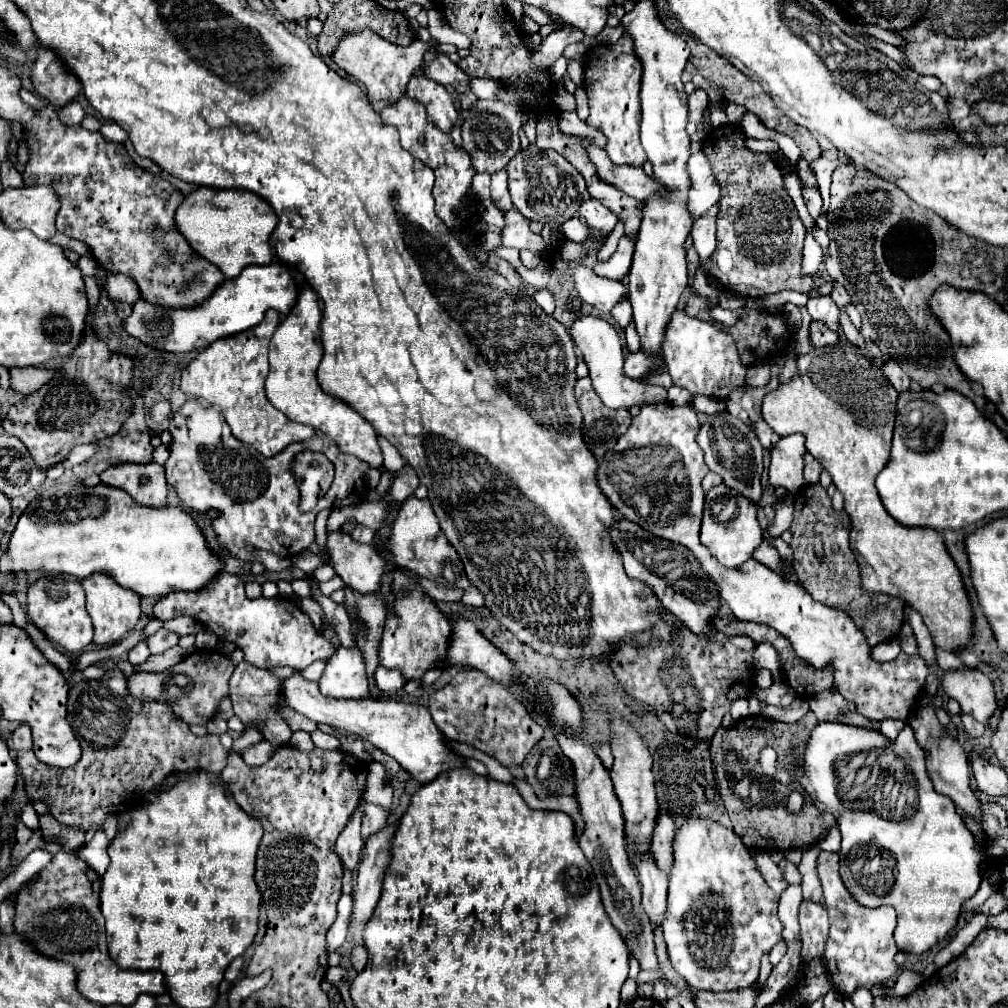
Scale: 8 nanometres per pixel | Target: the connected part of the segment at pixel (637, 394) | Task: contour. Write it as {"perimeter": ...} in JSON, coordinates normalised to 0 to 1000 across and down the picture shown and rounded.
{"perimeter":[[[575,314],[571,316],[565,326],[563,326],[567,338],[569,338],[569,344],[577,350],[577,356],[579,360],[583,362],[583,374],[587,376],[587,384],[589,388],[595,392],[597,400],[607,404],[607,406],[613,406],[613,404],[619,404],[619,406],[625,406],[629,402],[647,402],[647,400],[657,400],[663,396],[661,392],[661,386],[659,384],[651,384],[651,382],[639,382],[631,376],[625,376],[621,374],[619,370],[619,352],[617,352],[617,340],[615,340],[615,334],[611,330],[611,326],[595,316],[595,314]]]}

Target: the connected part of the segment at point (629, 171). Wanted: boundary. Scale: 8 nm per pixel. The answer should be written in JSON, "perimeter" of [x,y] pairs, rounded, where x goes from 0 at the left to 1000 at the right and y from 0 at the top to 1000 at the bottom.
{"perimeter":[[[583,144],[581,152],[583,152],[583,158],[591,164],[593,178],[603,184],[609,184],[611,188],[617,188],[617,191],[621,191],[623,195],[637,199],[647,191],[659,189],[659,186],[649,182],[647,176],[641,176],[635,166],[629,168],[625,164],[615,164],[615,166],[609,164],[603,152],[599,148],[593,148],[591,144]]]}

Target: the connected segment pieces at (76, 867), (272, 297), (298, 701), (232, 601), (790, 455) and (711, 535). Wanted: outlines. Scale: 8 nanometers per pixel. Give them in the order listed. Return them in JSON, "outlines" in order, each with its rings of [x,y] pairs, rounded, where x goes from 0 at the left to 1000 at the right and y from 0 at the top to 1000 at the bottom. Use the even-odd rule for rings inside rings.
{"outlines":[[[[58,846],[48,860],[40,864],[36,876],[18,884],[14,924],[24,926],[36,943],[69,953],[77,963],[77,983],[103,999],[131,997],[137,987],[161,987],[163,967],[157,963],[123,963],[109,953],[105,943],[105,922],[99,906],[99,870],[77,848]]],[[[280,261],[268,263],[248,263],[240,267],[240,271],[232,277],[224,277],[220,283],[212,287],[212,291],[192,305],[163,305],[157,301],[149,301],[145,297],[137,297],[131,305],[131,311],[121,318],[121,326],[139,336],[143,342],[167,348],[167,350],[187,350],[198,348],[210,342],[214,336],[228,334],[240,330],[260,319],[263,310],[274,307],[276,311],[286,311],[296,295],[296,283],[288,275],[286,267]]],[[[298,668],[290,670],[288,674],[282,674],[280,689],[286,701],[294,703],[302,711],[312,713],[313,717],[323,717],[327,721],[333,721],[337,725],[345,725],[355,729],[357,733],[367,735],[371,741],[381,745],[383,749],[391,751],[413,775],[427,777],[437,767],[460,761],[460,753],[448,747],[448,743],[438,733],[437,723],[431,719],[427,707],[419,699],[409,697],[397,697],[397,695],[327,695],[321,691],[315,684],[315,678],[304,676]]],[[[220,568],[216,574],[212,574],[212,580],[204,584],[204,588],[177,586],[161,592],[153,600],[153,612],[159,616],[167,616],[177,610],[190,612],[192,616],[210,624],[220,636],[224,634],[232,638],[236,644],[242,646],[244,656],[254,662],[268,664],[286,660],[302,666],[313,654],[325,654],[327,650],[331,650],[329,638],[313,628],[308,612],[300,608],[294,598],[278,590],[270,594],[246,594],[242,590],[242,576],[236,570]]],[[[788,430],[776,434],[764,449],[764,481],[778,483],[782,489],[790,489],[798,481],[798,432]]],[[[718,479],[704,485],[698,501],[694,535],[718,563],[734,563],[756,539],[756,523],[750,515],[750,501],[742,493],[720,483]]]]}

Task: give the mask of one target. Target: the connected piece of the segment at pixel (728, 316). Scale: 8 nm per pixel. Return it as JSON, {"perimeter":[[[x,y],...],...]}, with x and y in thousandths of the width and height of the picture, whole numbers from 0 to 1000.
{"perimeter":[[[714,304],[707,305],[704,307],[704,313],[712,318],[712,320],[725,324],[728,323],[734,316],[734,312],[737,309],[737,307],[731,307],[730,309],[724,309],[715,306]]]}

